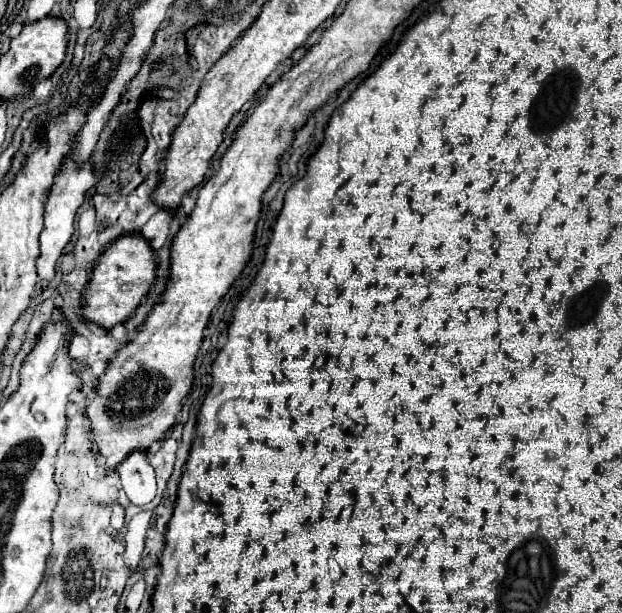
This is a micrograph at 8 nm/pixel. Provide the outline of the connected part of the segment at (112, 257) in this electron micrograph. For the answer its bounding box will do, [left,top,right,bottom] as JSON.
[81,234,155,330]

